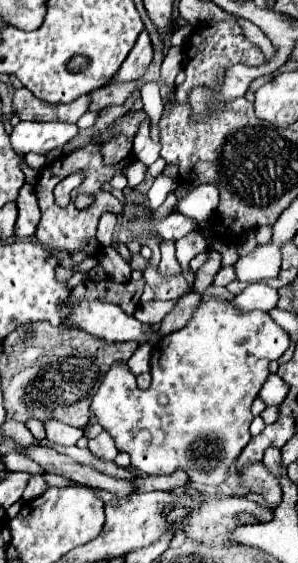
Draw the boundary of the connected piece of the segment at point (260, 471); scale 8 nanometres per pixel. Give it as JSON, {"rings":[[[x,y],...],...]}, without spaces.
{"rings":[[[250,464],[246,466],[246,472],[240,474],[244,486],[250,492],[258,492],[264,496],[266,502],[278,506],[282,500],[282,488],[278,484],[278,480],[266,470],[264,464]]]}

